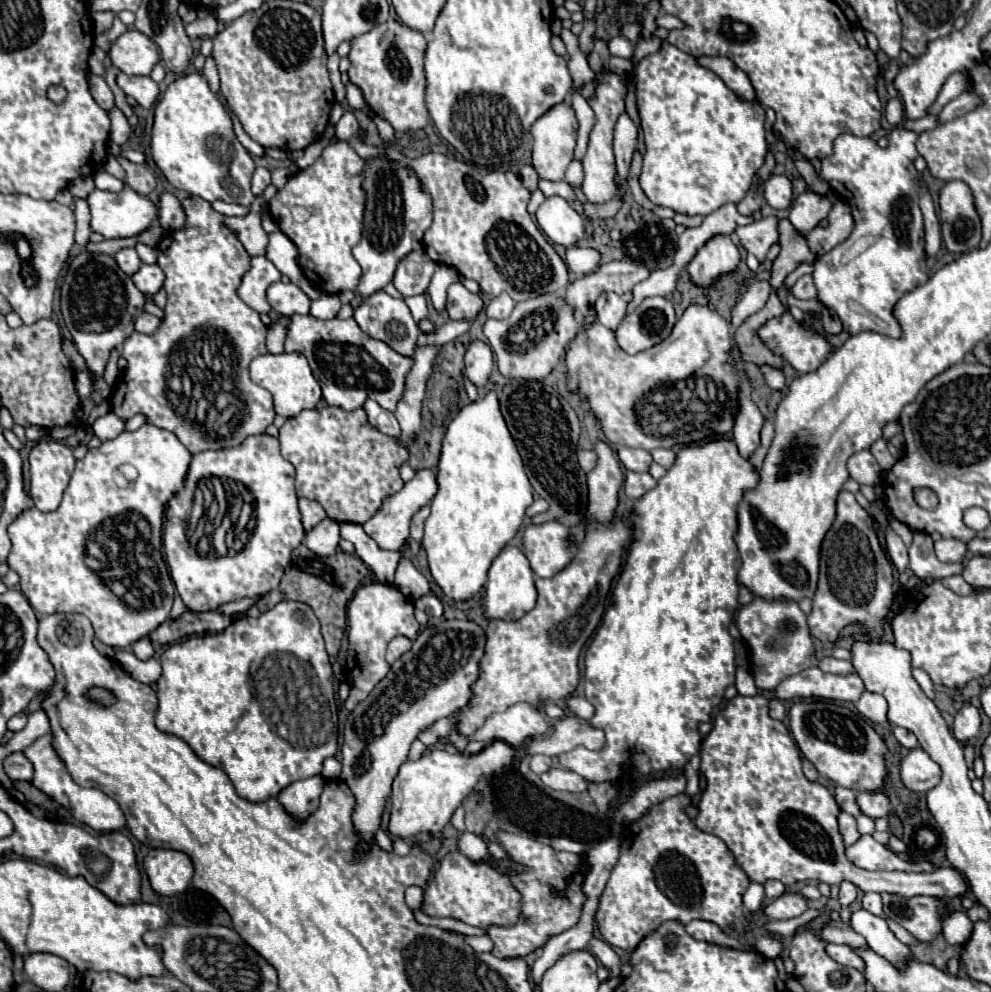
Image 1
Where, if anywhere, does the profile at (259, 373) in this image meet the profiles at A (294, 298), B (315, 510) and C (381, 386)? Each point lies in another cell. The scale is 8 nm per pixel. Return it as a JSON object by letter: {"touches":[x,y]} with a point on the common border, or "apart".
{"A":"apart","B":"apart","C":{"touches":[310,369]}}

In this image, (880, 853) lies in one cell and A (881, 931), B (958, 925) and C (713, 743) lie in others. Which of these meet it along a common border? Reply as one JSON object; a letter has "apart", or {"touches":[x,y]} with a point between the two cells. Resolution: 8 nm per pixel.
{"A":"apart","B":"apart","C":{"touches":[884,870]}}

